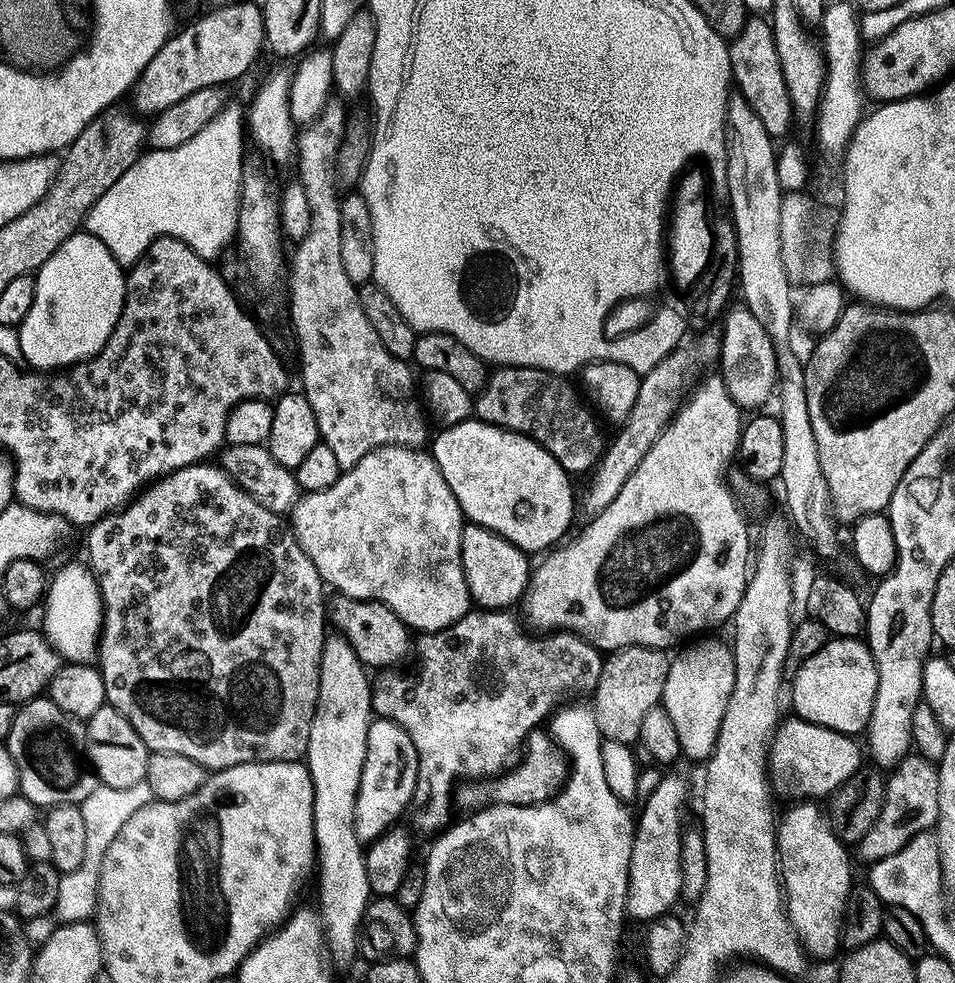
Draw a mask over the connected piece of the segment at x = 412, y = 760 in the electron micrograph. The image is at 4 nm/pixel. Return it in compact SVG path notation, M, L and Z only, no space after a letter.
M377 717L373 719L372 724L367 730L367 750L366 750L366 762L363 763L362 778L359 780L359 792L358 798L355 799L355 812L354 812L354 826L355 833L361 843L369 844L373 841L380 839L387 831L389 831L399 820L397 820L403 813L407 813L409 806L412 804L412 795L416 792L416 779L418 778L418 754L414 750L414 742L410 742L410 736L406 734L400 726L398 726L392 720L382 719Z

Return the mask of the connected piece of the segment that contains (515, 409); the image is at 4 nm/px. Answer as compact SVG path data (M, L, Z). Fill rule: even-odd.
M493 367L486 383L475 393L475 419L538 442L569 474L589 473L604 455L606 436L600 433L597 413L586 403L577 385L568 380L571 379L559 372L537 368Z

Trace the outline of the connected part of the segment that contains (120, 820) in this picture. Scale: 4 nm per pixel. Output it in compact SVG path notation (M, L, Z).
M135 783L134 786L118 790L117 787L100 785L95 788L81 804L83 817L86 821L85 857L77 870L61 875L58 888L58 902L54 914L61 923L74 921L89 921L94 915L97 904L97 892L100 885L102 861L106 851L118 836L118 831L130 820L130 815L136 813L142 806L153 803L155 796L150 784Z

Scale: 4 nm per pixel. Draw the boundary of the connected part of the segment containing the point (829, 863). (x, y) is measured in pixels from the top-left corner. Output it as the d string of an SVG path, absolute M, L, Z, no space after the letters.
M796 802L791 807L784 817L779 817L776 829L776 859L784 903L792 931L796 933L805 953L809 957L817 956L818 959L824 960L842 948L840 927L844 925L844 911L854 887L852 864L848 861L849 849L832 833L832 825L828 823L819 803Z

